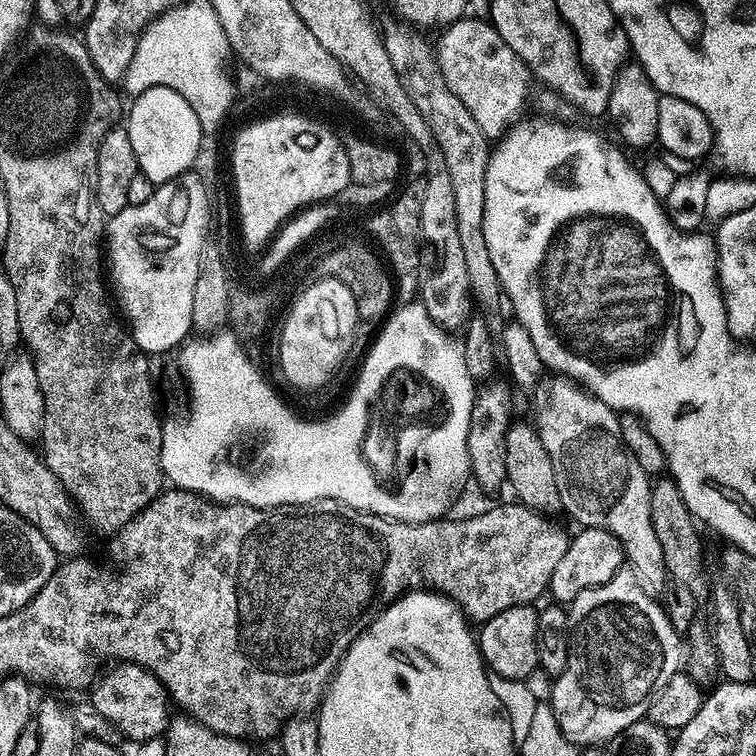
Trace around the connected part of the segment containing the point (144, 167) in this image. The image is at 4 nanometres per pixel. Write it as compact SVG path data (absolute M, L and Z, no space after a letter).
M154 86L131 103L132 109L126 112L126 127L130 146L134 146L139 175L150 178L156 186L181 179L193 167L200 146L202 129L198 114L194 114L194 106L190 106L178 90L170 90L166 86Z

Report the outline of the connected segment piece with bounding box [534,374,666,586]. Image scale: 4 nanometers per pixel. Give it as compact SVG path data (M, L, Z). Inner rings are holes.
M561 374L549 376L544 384L544 397L536 408L534 427L542 438L542 446L546 446L546 454L550 454L550 466L554 466L554 482L558 482L561 509L565 513L568 511L577 520L577 525L601 528L612 534L624 547L627 567L633 568L631 571L641 584L651 586L662 583L666 580L662 546L658 546L654 522L650 522L650 476L642 470L642 466L638 466L638 458L634 458L626 446L620 429L620 416L576 381Z

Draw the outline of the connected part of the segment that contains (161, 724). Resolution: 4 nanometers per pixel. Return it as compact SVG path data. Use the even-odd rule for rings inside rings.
M127 662L117 663L108 673L106 672L95 681L91 689L93 692L90 702L99 714L114 722L122 736L128 740L147 742L163 737L168 731L170 697L164 691L164 685L160 683L159 678L142 666Z

